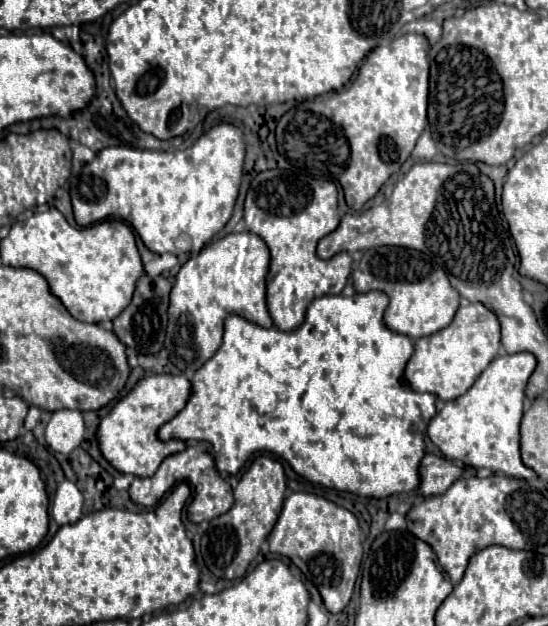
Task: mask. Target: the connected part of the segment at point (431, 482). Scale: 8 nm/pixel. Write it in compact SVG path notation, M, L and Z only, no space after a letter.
M425 455L419 463L419 489L417 493L423 497L431 497L431 495L441 495L445 493L453 481L457 481L463 475L463 469L441 457L441 455Z

